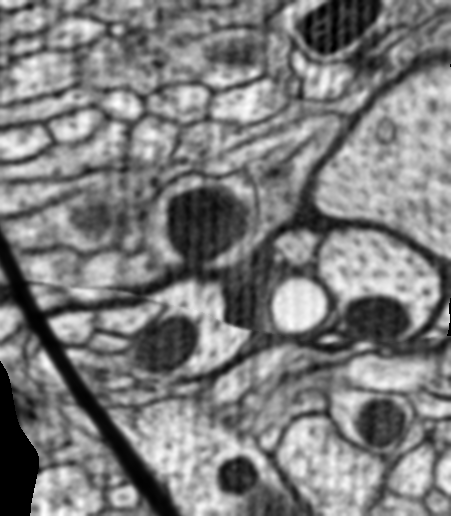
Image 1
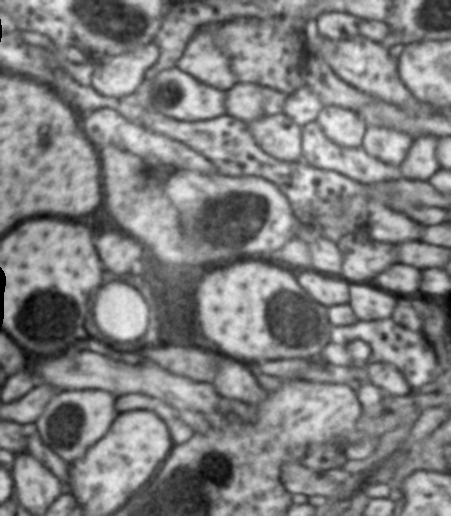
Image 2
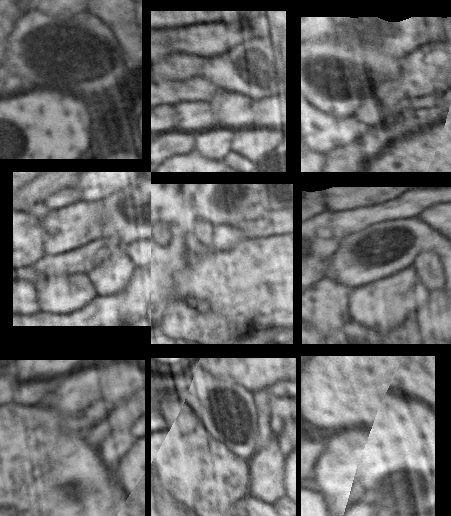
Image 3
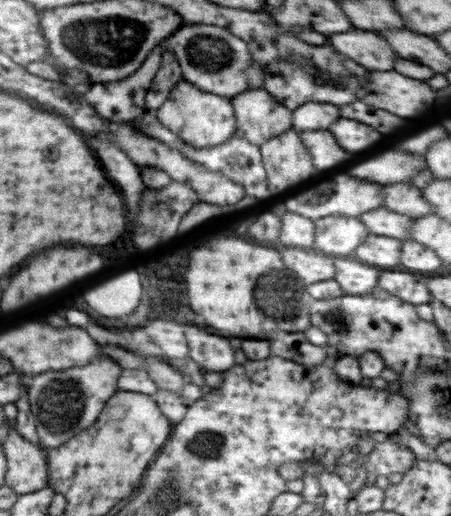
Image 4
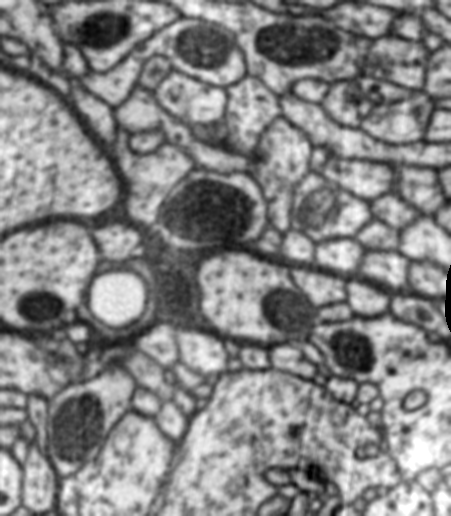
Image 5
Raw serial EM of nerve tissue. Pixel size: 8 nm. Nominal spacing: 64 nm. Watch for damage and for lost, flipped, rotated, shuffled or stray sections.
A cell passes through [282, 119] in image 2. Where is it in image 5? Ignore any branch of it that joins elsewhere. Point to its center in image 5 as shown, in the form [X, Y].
[285, 154]

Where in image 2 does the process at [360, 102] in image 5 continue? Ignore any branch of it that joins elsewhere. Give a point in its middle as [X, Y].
[342, 127]

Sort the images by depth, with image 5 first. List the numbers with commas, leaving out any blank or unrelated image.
5, 3, 4, 1, 2

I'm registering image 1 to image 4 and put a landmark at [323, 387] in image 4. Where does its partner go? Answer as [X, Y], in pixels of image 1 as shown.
[124, 423]

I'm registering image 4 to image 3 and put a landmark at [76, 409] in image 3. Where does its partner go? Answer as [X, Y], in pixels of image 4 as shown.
[207, 365]

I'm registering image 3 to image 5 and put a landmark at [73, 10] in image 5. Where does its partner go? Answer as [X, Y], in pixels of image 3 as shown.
[367, 63]

